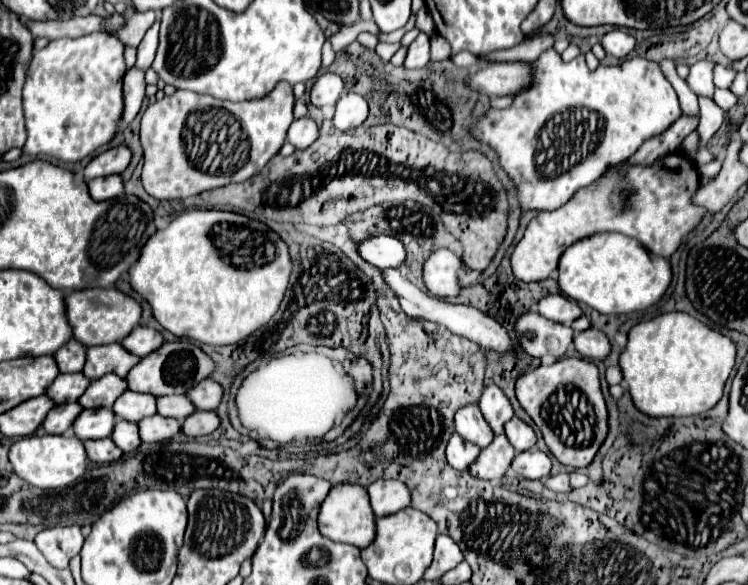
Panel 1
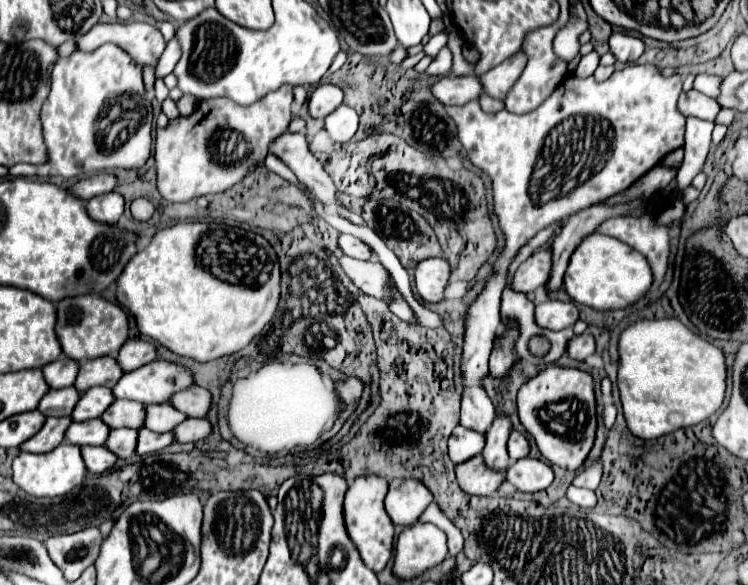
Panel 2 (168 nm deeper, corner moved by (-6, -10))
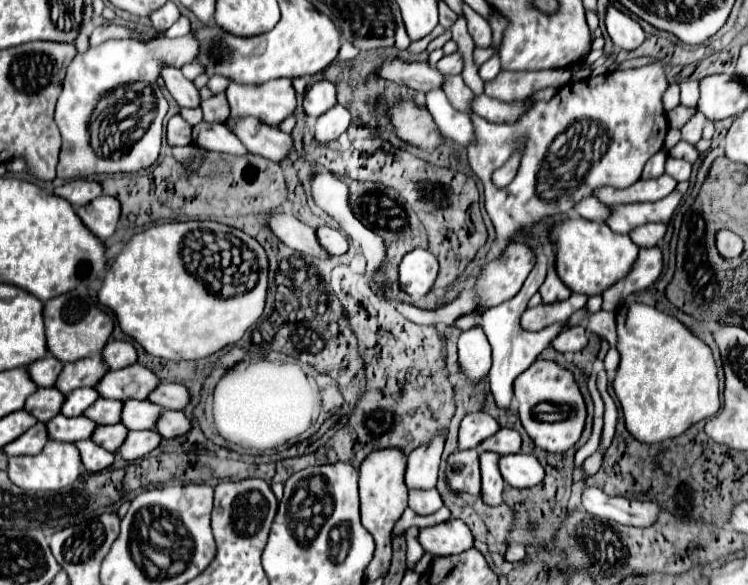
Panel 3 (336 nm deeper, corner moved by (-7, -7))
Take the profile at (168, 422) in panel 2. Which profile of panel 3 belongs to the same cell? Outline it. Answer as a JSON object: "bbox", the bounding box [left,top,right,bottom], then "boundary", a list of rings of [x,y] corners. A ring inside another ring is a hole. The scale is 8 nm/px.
{"bbox":[121,399,161,431],"boundary":[[[147,399],[145,401],[123,401],[121,425],[125,425],[129,431],[153,429],[159,413],[161,413],[161,407],[153,405]]]}

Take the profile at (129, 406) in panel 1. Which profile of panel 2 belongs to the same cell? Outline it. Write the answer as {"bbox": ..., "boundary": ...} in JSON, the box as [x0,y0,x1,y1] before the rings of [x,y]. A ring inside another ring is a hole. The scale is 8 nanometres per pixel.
{"bbox":[102,400,144,428],"boundary":[[[116,400],[104,414],[102,420],[110,428],[144,428],[144,404],[134,400]]]}

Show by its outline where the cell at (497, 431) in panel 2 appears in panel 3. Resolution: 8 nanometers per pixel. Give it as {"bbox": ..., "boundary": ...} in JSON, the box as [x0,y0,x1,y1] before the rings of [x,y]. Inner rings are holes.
{"bbox":[481,453,505,505],"boundary":[[[481,453],[481,499],[485,505],[501,505],[503,503],[503,487],[505,481],[499,473],[499,455],[497,453]]]}

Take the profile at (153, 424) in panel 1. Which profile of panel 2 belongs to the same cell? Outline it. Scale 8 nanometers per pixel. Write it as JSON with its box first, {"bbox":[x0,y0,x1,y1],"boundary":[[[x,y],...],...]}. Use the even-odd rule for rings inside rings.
{"bbox":[136,428,174,454],"boundary":[[[142,428],[138,432],[136,454],[152,454],[152,452],[158,452],[158,450],[168,448],[172,442],[174,442],[174,432],[158,434],[158,432],[150,432],[148,428]]]}

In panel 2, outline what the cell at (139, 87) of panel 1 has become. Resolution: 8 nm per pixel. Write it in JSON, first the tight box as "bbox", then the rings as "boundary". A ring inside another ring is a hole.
{"bbox":[154,40,180,78],"boundary":[[[170,40],[170,44],[166,46],[164,54],[160,56],[160,60],[156,64],[156,72],[154,72],[156,78],[164,78],[166,74],[170,74],[174,70],[174,66],[176,66],[178,58],[180,58],[180,46],[178,46],[176,40]]]}

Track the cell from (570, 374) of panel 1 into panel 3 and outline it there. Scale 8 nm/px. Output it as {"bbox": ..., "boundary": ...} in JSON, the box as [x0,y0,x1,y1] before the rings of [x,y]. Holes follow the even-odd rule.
{"bbox":[513,359,585,453],"boundary":[[[537,359],[515,379],[513,391],[519,403],[519,419],[537,447],[549,453],[565,453],[579,441],[585,425],[585,401],[567,369],[555,361]]]}

